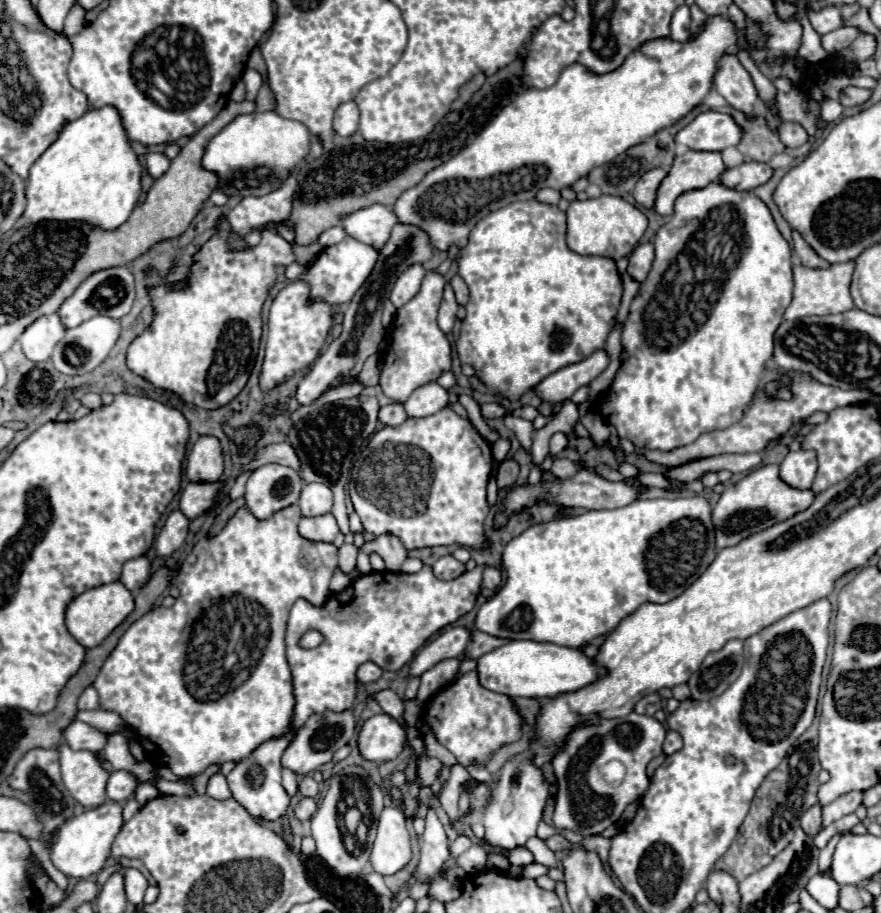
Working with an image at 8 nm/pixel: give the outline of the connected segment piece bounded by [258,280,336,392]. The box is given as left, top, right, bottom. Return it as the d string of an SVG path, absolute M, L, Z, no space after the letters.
M294 280L286 288L278 292L270 306L270 316L268 316L268 338L266 338L266 356L262 364L262 372L258 378L260 390L268 392L276 388L278 384L290 380L298 370L304 370L310 366L320 348L326 342L326 336L332 328L334 320L334 306L324 302L324 300L312 300L308 282L304 280Z

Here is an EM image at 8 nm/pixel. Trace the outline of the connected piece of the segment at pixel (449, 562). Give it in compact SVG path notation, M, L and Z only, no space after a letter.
M442 556L442 558L438 558L432 568L434 568L434 574L436 574L440 580L454 580L454 578L458 578L458 576L466 570L464 564L458 562L458 560L452 558L452 556Z

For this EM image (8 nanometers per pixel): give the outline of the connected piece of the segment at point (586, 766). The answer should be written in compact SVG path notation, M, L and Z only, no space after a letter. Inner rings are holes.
M630 712L624 718L600 720L600 724L574 730L566 742L566 748L552 760L552 768L558 778L554 826L592 836L600 834L610 824L616 824L624 808L630 802L638 802L648 790L650 782L646 776L646 766L652 758L662 754L664 736L666 730L656 718L636 712ZM610 760L618 760L626 766L626 776L616 788L612 788L600 774L600 768Z

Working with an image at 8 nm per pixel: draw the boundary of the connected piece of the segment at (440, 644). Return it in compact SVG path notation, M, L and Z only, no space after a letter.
M452 626L444 630L416 654L416 658L410 664L410 674L420 676L424 670L430 670L440 660L462 656L468 640L470 640L470 632L462 626Z

